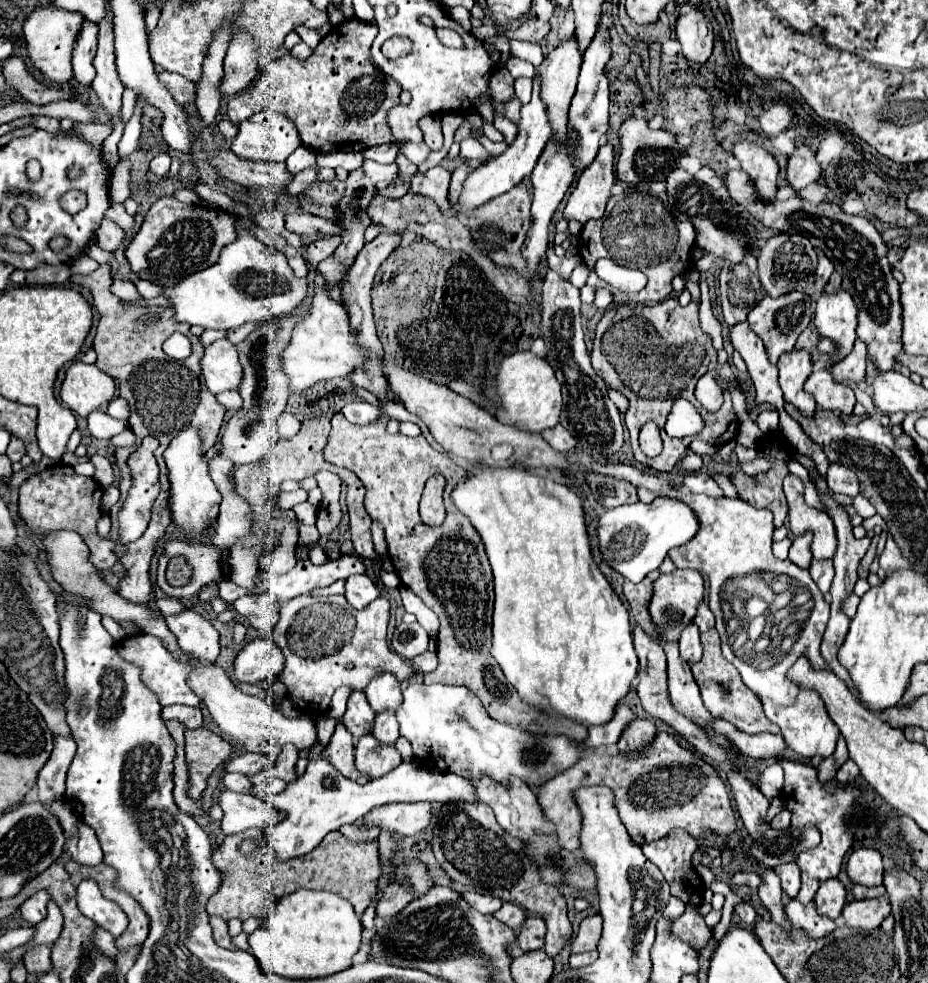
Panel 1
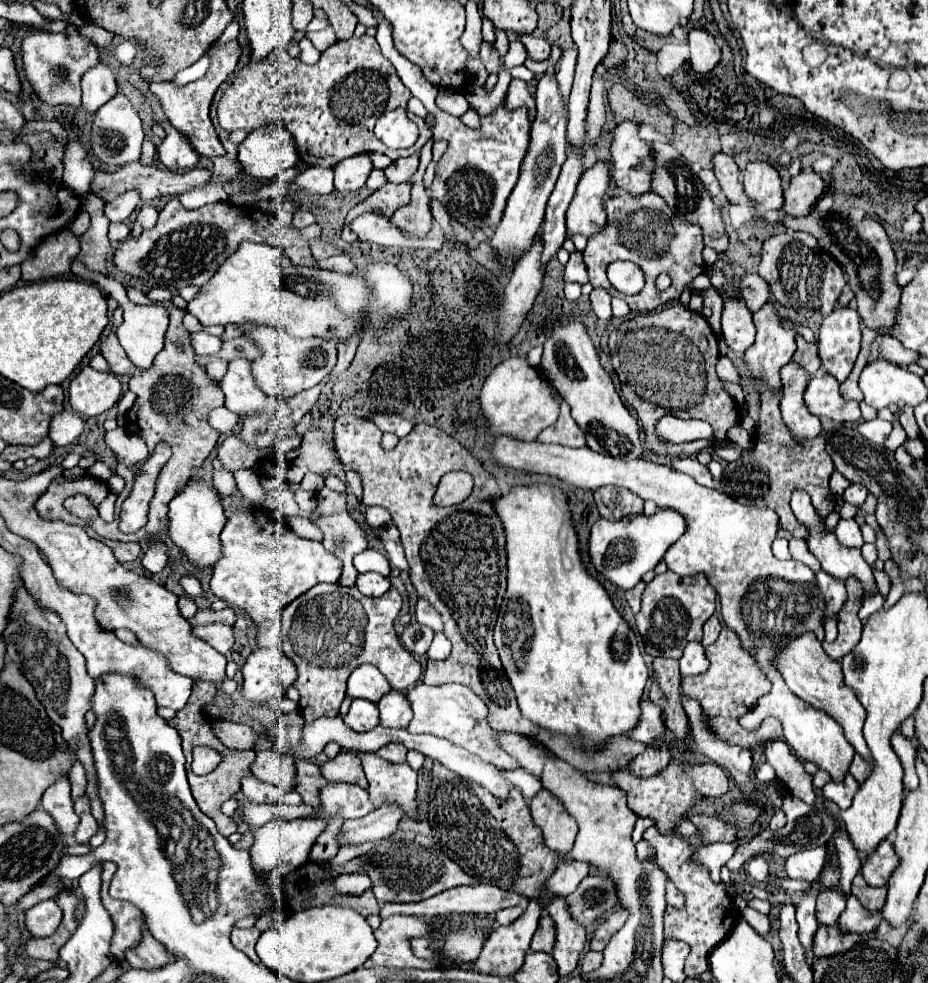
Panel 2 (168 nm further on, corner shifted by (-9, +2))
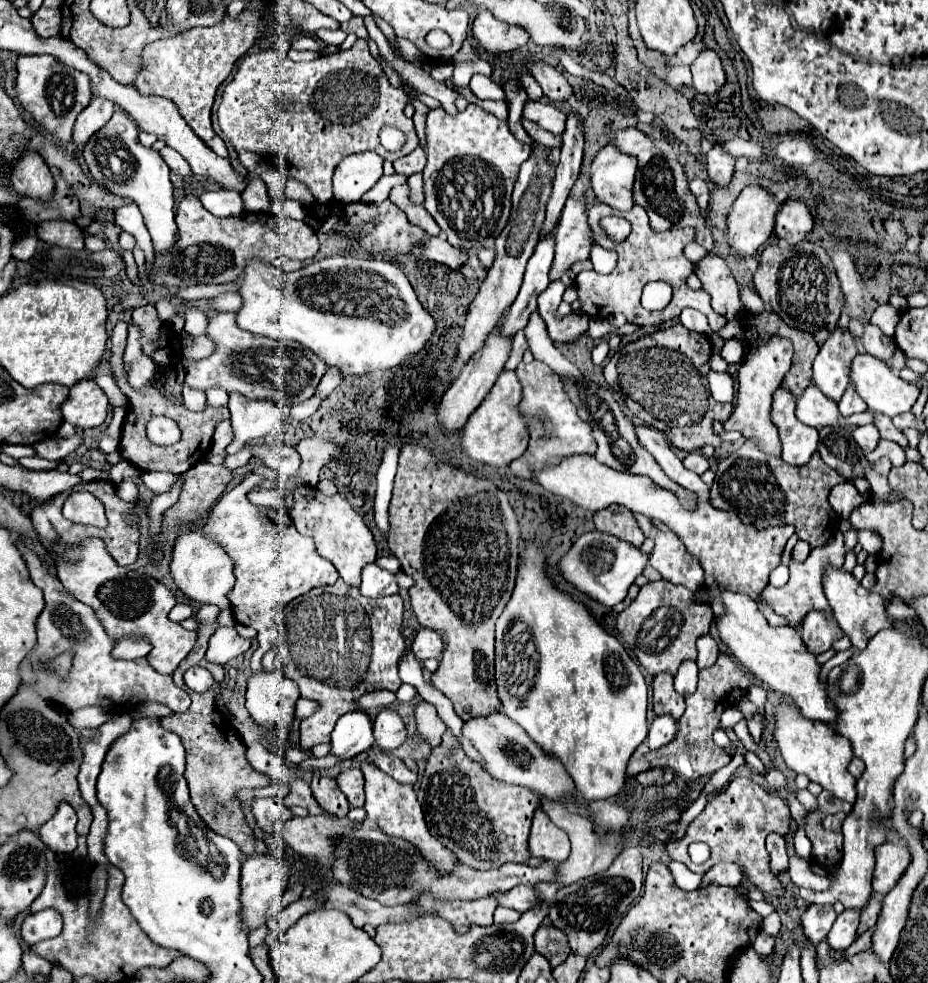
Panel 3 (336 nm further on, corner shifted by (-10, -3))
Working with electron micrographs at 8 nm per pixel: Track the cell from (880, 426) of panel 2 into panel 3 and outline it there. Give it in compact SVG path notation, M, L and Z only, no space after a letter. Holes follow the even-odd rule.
M862 425L862 427L856 427L856 431L852 433L854 441L860 445L860 449L868 455L870 451L876 449L878 441L880 441L880 431L876 429L876 425Z

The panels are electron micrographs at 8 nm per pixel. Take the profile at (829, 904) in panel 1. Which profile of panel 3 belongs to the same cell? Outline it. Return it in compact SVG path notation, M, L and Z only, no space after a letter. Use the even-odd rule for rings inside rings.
M810 905L802 915L802 931L812 943L820 943L826 939L836 917L834 905Z

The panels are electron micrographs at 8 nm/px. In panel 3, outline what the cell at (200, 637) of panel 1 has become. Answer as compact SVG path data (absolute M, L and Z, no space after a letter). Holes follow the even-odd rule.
M218 627L210 637L206 659L218 665L224 665L230 659L242 655L248 647L250 647L250 639L240 637L234 627Z

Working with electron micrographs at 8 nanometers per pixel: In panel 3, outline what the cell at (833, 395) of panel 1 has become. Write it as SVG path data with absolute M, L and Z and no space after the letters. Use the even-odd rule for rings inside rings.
M814 385L806 387L806 391L800 395L798 407L796 407L796 417L804 425L810 425L814 429L874 423L872 415L866 411L852 415L852 417L842 417L838 411L838 405L832 399L826 399L826 395L822 395L822 391L818 391L818 387L814 387Z

